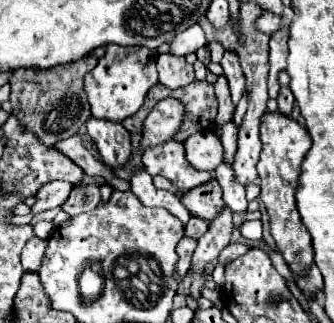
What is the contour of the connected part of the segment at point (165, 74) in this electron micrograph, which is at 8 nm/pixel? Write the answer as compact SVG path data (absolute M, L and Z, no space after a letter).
M171 52L157 56L157 72L159 72L159 82L169 88L187 86L195 80L193 66L183 56L179 58L179 56L173 56Z

